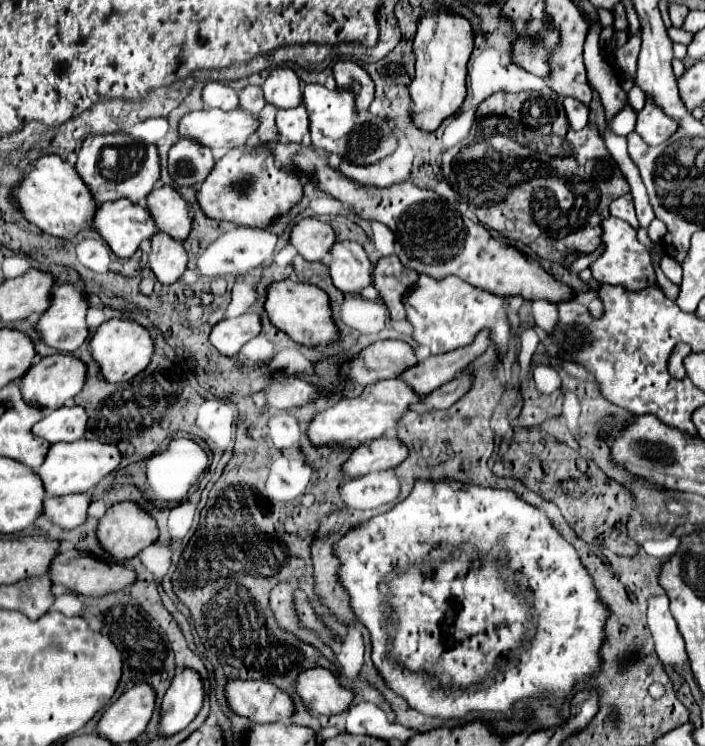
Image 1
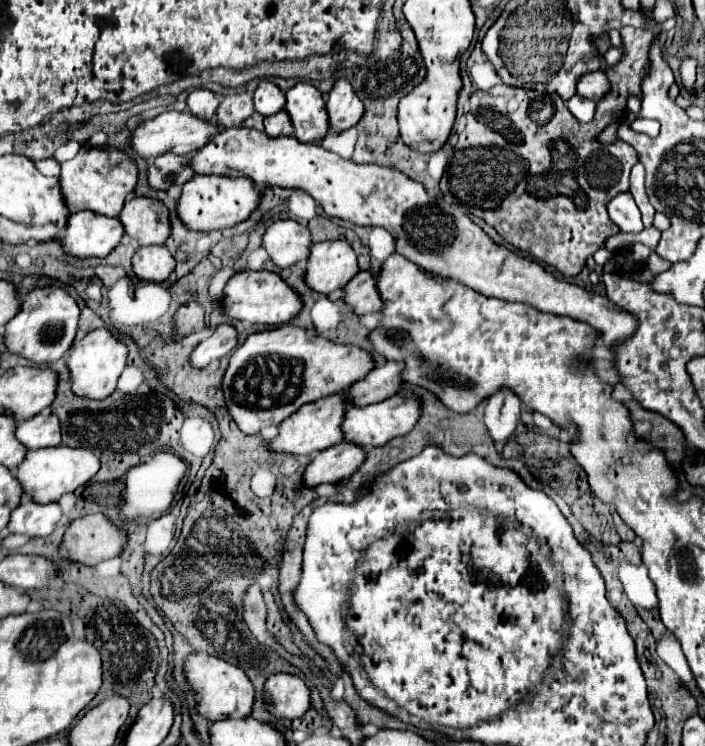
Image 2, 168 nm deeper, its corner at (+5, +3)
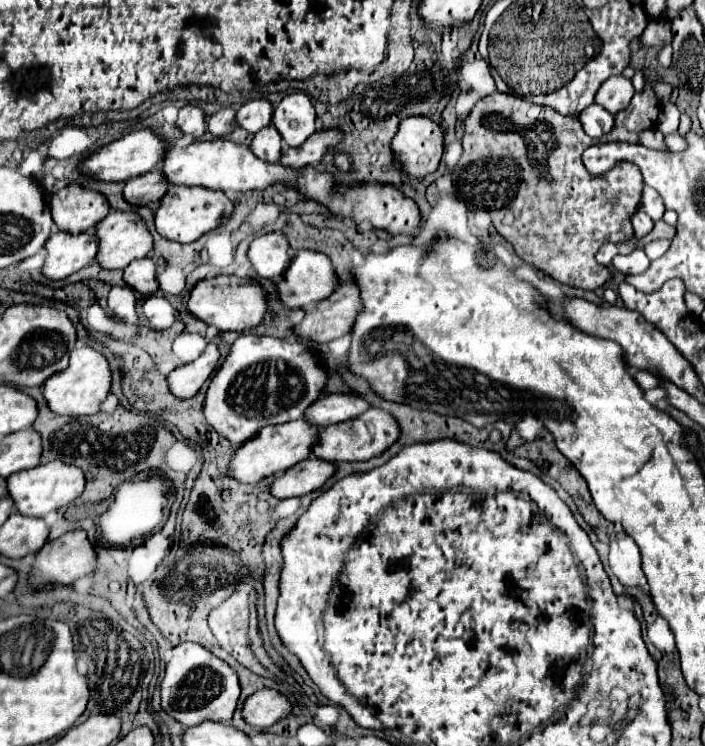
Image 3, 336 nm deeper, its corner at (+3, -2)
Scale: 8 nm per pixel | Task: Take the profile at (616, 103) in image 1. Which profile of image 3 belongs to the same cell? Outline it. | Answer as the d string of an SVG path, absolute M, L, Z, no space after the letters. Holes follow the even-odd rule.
M644 185L644 189L642 189L640 209L642 209L652 221L660 221L662 215L664 215L664 211L666 211L660 195L658 195L652 187L648 187L648 185Z

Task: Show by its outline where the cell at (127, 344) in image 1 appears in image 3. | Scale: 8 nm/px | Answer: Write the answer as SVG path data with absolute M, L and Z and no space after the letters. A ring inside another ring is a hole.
M82 345L72 351L70 365L64 371L46 379L44 397L50 405L50 409L58 415L70 415L70 417L94 415L100 411L100 405L110 395L110 387L112 387L112 369L108 365L108 359L102 353L98 353L96 349Z

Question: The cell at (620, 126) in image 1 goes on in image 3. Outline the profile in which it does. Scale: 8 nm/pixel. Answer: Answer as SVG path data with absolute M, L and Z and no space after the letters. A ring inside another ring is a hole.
M678 133L670 134L664 138L667 147L674 152L680 152L688 146L685 139Z

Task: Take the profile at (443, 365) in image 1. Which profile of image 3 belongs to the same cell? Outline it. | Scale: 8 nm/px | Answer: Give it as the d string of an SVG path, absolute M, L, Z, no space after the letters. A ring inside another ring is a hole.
M334 393L324 395L306 409L306 417L318 427L328 427L344 419L356 419L368 409L368 401L356 393Z

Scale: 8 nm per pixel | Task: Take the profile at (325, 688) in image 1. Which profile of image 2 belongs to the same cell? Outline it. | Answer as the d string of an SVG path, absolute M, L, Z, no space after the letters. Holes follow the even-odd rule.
M274 674L264 684L264 696L270 696L266 710L276 718L300 718L310 708L310 690L300 676Z

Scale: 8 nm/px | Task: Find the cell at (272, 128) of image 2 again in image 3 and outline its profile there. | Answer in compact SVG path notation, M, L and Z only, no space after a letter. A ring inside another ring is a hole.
M268 125L262 131L258 131L250 143L250 149L254 151L256 157L264 161L278 161L282 155L282 139L276 127Z

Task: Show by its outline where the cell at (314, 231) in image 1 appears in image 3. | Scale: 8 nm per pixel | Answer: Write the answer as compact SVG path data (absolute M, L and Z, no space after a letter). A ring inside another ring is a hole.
M282 231L260 235L250 243L248 257L258 277L280 279L280 275L284 275L284 267L292 261L288 237Z

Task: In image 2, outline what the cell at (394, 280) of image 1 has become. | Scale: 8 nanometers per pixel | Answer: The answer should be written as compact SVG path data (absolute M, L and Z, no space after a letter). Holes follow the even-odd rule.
M358 272L346 286L342 298L356 316L364 316L368 312L378 314L382 310L382 300L378 298L378 290L374 288L374 276L370 272Z

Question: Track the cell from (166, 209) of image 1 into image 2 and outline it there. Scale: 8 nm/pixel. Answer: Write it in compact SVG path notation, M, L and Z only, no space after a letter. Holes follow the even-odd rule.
M136 196L128 200L118 218L124 226L124 234L138 240L140 246L164 244L170 236L168 210L154 198Z

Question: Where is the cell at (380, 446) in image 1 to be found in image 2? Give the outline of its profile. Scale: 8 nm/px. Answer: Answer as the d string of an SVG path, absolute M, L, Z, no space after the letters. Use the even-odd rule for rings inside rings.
M346 442L334 444L310 460L302 474L302 484L312 488L318 484L344 480L362 464L364 456L366 450L362 450L362 446L346 446Z

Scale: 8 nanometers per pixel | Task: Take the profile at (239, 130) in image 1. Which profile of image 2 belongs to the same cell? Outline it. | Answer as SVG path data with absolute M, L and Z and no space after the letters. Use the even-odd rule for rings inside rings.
M164 112L152 120L142 120L130 134L128 142L130 148L136 152L136 156L144 158L144 160L154 160L160 154L172 152L172 154L192 154L194 150L198 150L198 146L206 144L210 140L210 136L214 136L218 132L216 126L208 126L206 122L198 122L198 118L190 118L190 114L186 112Z

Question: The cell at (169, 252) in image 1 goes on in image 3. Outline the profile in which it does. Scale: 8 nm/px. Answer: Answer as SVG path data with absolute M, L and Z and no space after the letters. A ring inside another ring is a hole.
M150 257L132 261L124 269L124 281L134 287L136 291L148 295L158 291L158 279L156 279L156 263Z

